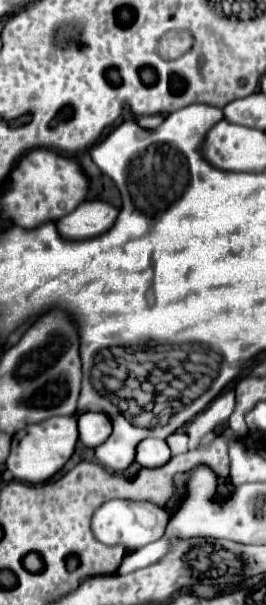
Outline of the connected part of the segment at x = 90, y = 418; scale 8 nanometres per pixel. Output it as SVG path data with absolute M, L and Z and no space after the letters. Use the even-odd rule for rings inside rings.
M82 413L78 417L78 431L86 447L98 447L110 437L112 423L104 413Z

